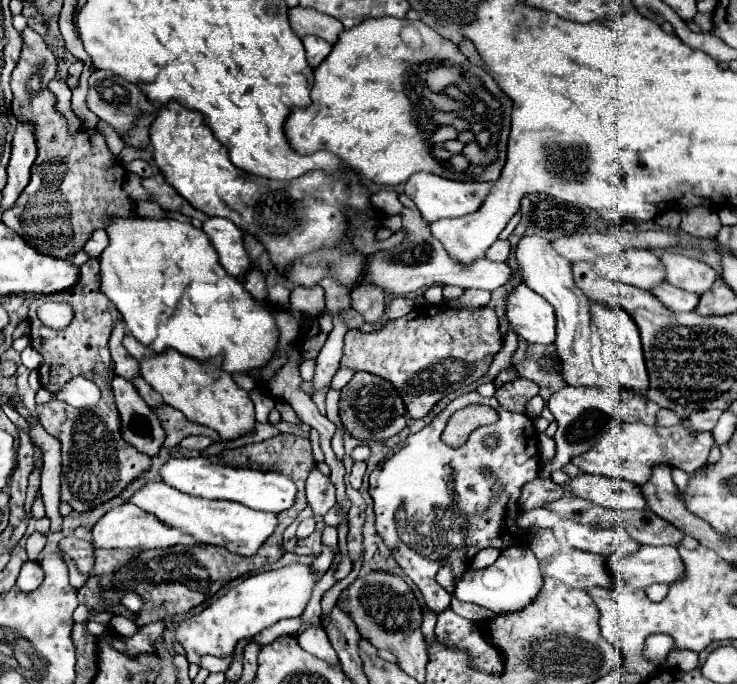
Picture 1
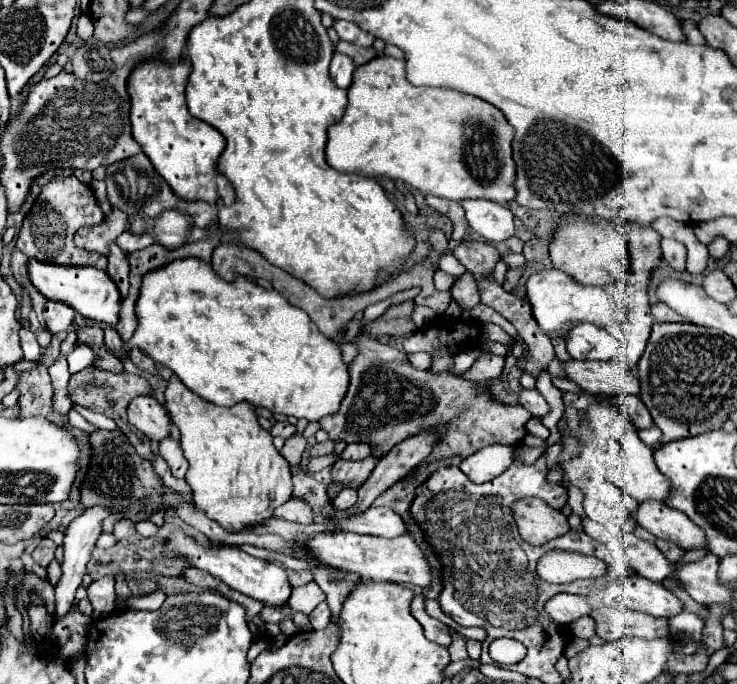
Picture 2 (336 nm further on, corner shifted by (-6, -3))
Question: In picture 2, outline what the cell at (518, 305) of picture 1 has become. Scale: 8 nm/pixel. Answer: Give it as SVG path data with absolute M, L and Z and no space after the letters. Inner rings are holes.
M582 323L574 327L570 339L566 341L566 347L574 359L610 361L618 353L620 343L604 329L598 329L590 323Z

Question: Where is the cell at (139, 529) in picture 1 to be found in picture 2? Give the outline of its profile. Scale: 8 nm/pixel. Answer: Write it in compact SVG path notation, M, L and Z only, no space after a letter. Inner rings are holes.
M182 531L172 533L166 549L172 549L172 551L180 553L182 559L192 563L196 569L208 571L210 575L222 579L228 587L260 601L262 605L268 605L268 607L274 607L274 609L288 607L288 599L292 595L292 585L288 581L286 569L282 569L276 563L268 563L268 561L256 559L256 557L250 557L248 553L244 553L236 547L202 547L198 541L184 535Z

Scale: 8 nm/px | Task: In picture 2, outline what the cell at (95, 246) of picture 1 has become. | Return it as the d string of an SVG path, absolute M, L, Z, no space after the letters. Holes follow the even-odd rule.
M124 231L116 241L118 241L118 245L120 245L124 251L132 253L132 251L140 251L140 249L150 247L150 245L154 243L154 237L152 237L150 233L134 235L134 233L130 233L130 231Z

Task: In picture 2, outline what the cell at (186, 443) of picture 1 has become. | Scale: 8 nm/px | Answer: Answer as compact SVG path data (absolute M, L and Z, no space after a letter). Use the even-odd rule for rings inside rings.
M140 395L130 401L128 421L152 441L162 441L170 435L168 413L152 395Z

